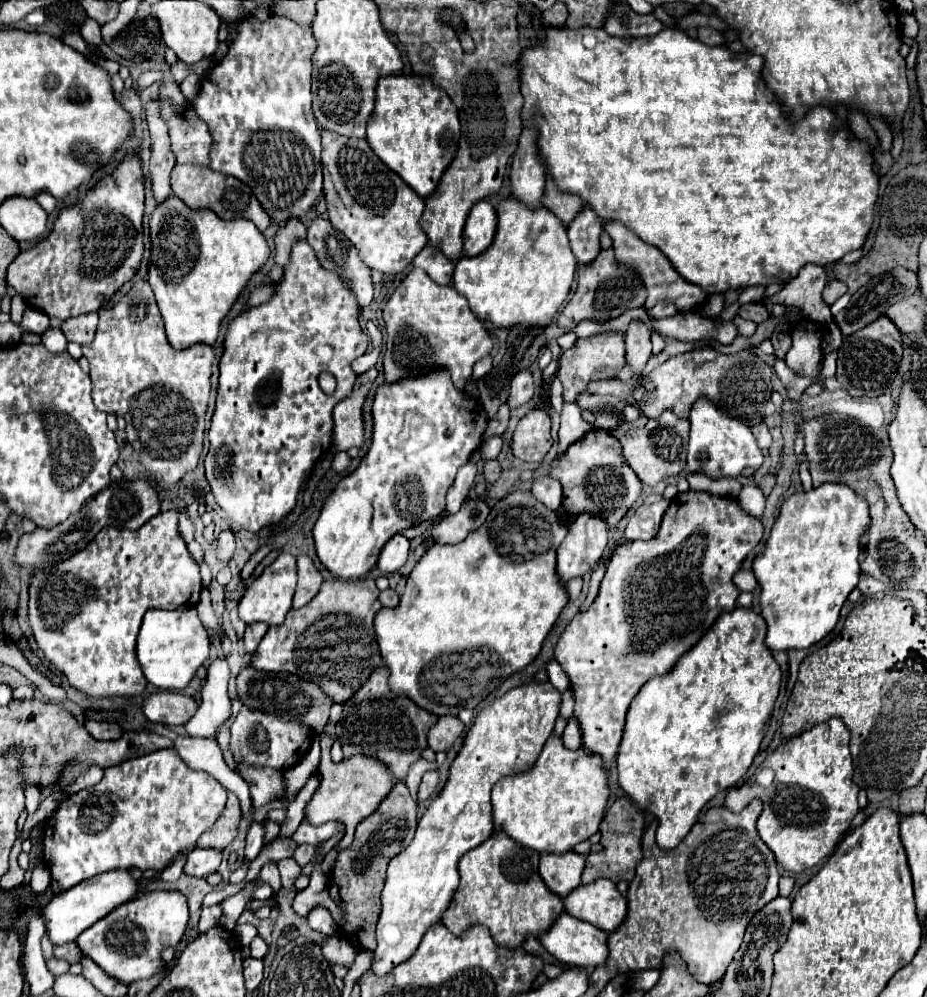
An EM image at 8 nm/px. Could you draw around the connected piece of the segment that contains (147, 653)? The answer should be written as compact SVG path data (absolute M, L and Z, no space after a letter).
M152 609L144 615L136 641L136 657L144 677L152 685L160 689L184 689L198 671L198 667L208 659L208 649L210 649L208 631L200 623L196 609L188 611Z

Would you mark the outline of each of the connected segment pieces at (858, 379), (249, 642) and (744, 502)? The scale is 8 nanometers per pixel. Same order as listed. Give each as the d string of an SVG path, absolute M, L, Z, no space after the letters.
M880 317L878 321L866 325L858 333L844 337L838 349L836 379L842 385L842 389L848 391L848 395L858 399L876 399L894 383L900 359L902 359L902 335L888 317Z
M250 623L250 625L246 625L244 645L246 645L246 649L248 649L250 653L256 651L256 647L258 647L258 643L262 641L262 637L266 635L266 631L268 631L268 625L266 625L266 623Z
M744 483L740 495L738 495L740 505L746 509L746 513L754 515L756 519L762 517L764 507L766 507L766 497L762 493L762 487L758 483Z

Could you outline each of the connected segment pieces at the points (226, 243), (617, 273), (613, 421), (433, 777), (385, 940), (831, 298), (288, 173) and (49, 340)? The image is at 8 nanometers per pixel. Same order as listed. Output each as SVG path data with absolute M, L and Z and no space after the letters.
M170 195L164 203L156 205L150 215L150 241L152 255L148 265L148 281L164 319L168 343L176 349L184 349L192 343L212 345L216 341L222 317L230 311L248 279L270 257L270 247L264 235L252 225L252 221L222 219L212 209L190 209L176 195Z
M602 249L598 257L586 265L580 265L578 269L578 289L564 307L564 311L558 315L558 325L564 333L572 331L578 321L582 319L592 319L592 321L608 321L618 315L622 315L628 309L634 307L644 307L646 301L646 287L642 283L642 277L634 271L628 269L624 263L616 261L614 249Z
M600 413L596 415L596 429L604 429L604 431L610 431L614 425L618 425L618 421L624 421L622 417L614 415L614 413Z
M436 771L424 773L424 777L422 777L422 783L420 783L420 789L418 789L418 801L422 803L422 801L430 799L430 797L434 795L436 787L438 787L438 773L436 773Z
M542 681L542 683L520 685L508 691L506 695L502 695L500 699L496 699L492 705L484 707L476 715L474 725L466 733L464 743L450 765L448 781L444 789L430 803L426 813L420 817L412 843L402 853L398 853L388 865L388 879L382 891L382 915L376 927L378 945L374 949L372 967L370 967L372 973L386 975L392 967L406 961L414 953L414 949L420 945L428 927L442 919L442 913L450 905L454 889L458 887L458 881L460 881L458 869L456 869L458 859L492 835L494 817L492 817L490 791L494 783L510 773L520 771L520 767L530 767L536 761L538 751L544 747L546 739L552 735L554 723L560 713L560 703L562 703L562 693L556 687L552 687L550 681Z
M830 281L828 285L826 285L826 289L824 289L824 301L828 303L828 305L832 305L838 297L842 297L844 293L848 291L848 287L842 283L842 281Z
M270 15L266 21L260 21L256 17L250 17L250 19L244 19L240 21L238 25L238 33L234 35L230 47L228 47L228 53L226 57L216 63L208 75L204 77L202 85L200 85L200 91L196 95L196 99L192 101L192 107L196 111L196 115L208 125L210 133L212 133L212 149L210 149L210 169L212 171L220 171L220 173L226 173L226 175L234 175L236 179L244 181L246 185L252 185L252 191L254 195L258 197L258 201L264 205L264 209L270 213L270 217L278 223L278 225L284 225L288 219L292 217L300 217L304 215L312 203L318 199L318 195L322 193L322 163L320 163L320 129L318 129L318 123L312 115L312 93L310 93L310 81L312 81L312 55L316 51L316 37L312 33L312 29L308 25L300 25L292 19L284 19L284 17L274 17Z
M50 327L48 331L44 331L42 335L42 343L52 351L52 353L60 353L60 351L66 351L66 345L68 345L68 341L66 341L66 337L64 337L64 333L60 331L60 329L54 329L54 327Z

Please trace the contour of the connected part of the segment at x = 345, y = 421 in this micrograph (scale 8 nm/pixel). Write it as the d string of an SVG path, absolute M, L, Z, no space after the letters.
M376 367L358 375L352 393L334 407L334 441L332 441L334 453L348 451L350 447L360 449L364 445L362 405L364 405L364 399L368 395L376 375L378 375Z

